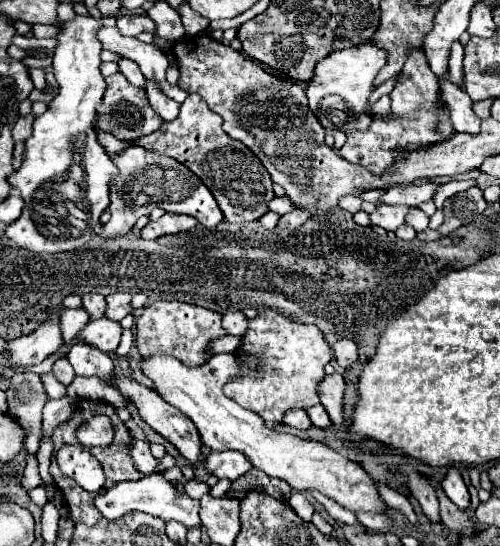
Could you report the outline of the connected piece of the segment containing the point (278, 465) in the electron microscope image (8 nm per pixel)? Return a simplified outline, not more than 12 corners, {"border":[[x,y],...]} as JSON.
{"border":[[233,354],[189,368],[141,356],[155,392],[213,452],[293,490],[387,512],[371,476],[321,442],[267,428],[223,394]]}

